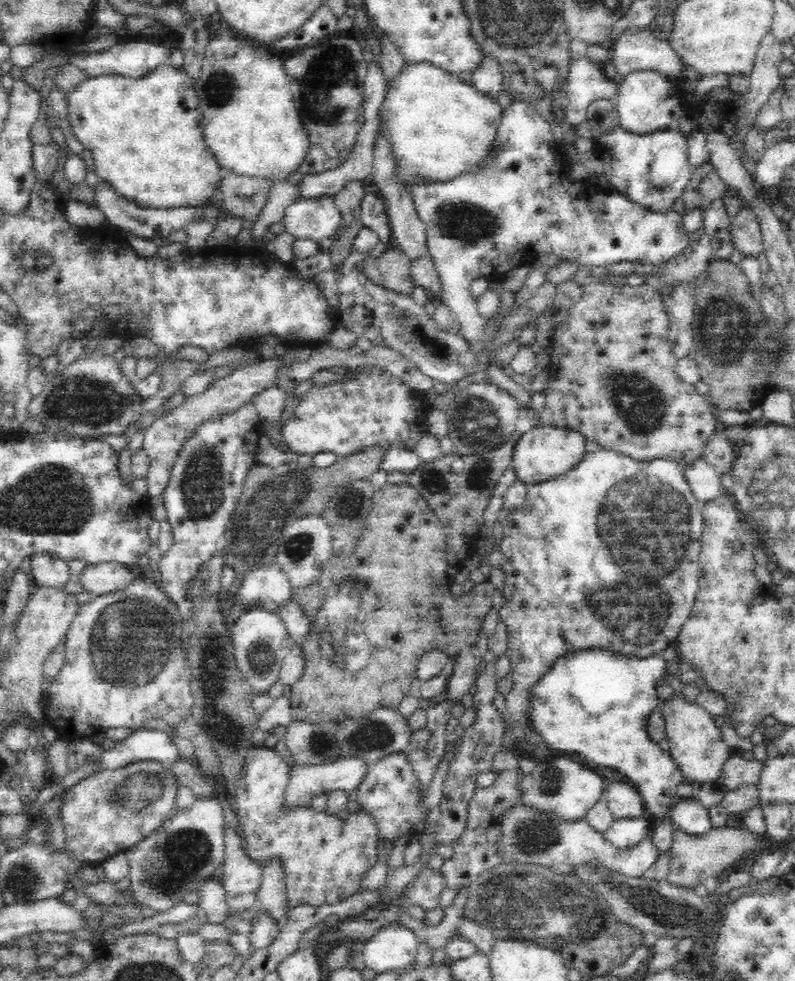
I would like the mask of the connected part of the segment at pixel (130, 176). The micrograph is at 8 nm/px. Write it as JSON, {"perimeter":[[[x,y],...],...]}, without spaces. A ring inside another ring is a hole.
{"perimeter":[[[162,66],[150,74],[141,77],[126,76],[121,73],[109,73],[102,75],[92,75],[82,82],[76,82],[70,90],[64,91],[64,102],[66,102],[66,120],[72,136],[76,138],[78,144],[84,147],[86,156],[92,158],[92,170],[98,178],[100,186],[110,189],[110,191],[128,199],[130,202],[140,207],[152,208],[178,208],[192,207],[202,204],[213,191],[218,182],[218,176],[223,173],[219,168],[210,147],[205,144],[204,119],[199,98],[192,86],[190,77],[180,68],[174,66]]]}

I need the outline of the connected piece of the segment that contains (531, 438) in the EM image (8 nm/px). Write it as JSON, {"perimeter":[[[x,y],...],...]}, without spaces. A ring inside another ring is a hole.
{"perimeter":[[[539,419],[528,430],[524,430],[511,446],[507,468],[514,470],[516,480],[524,484],[539,484],[567,472],[584,454],[585,436],[567,425],[548,424]]]}

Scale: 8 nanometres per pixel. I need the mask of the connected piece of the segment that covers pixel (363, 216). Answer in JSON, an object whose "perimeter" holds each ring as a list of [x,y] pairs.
{"perimeter":[[[365,193],[360,203],[360,220],[364,227],[372,229],[378,235],[380,241],[390,242],[386,205],[381,196]]]}

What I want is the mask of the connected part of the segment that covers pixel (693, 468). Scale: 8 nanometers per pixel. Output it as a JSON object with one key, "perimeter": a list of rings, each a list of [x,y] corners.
{"perimeter":[[[698,460],[697,463],[690,466],[684,466],[683,470],[696,499],[702,504],[712,502],[724,494],[721,486],[722,479],[716,475],[714,468],[705,461]]]}

